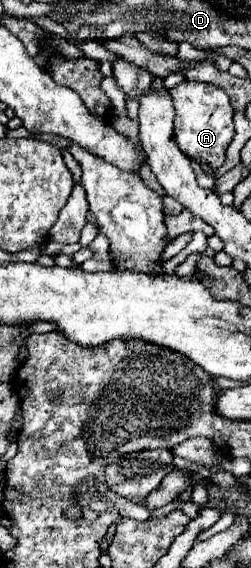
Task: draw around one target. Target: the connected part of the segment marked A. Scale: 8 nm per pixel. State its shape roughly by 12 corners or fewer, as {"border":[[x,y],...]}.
{"border":[[205,82],[169,90],[175,142],[217,170],[235,136],[229,96]]}

